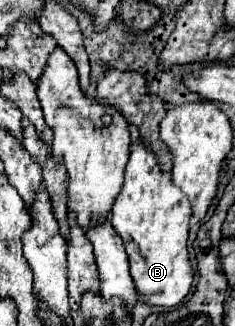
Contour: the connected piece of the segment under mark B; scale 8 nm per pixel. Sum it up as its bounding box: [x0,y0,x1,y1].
[110,142,194,306]

